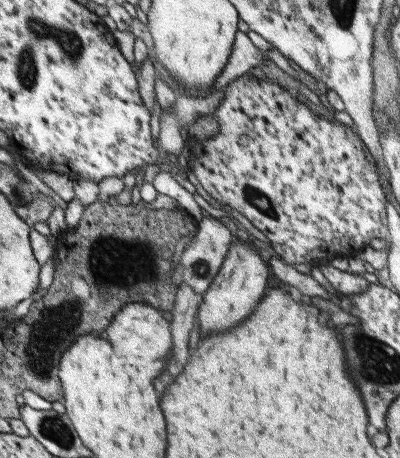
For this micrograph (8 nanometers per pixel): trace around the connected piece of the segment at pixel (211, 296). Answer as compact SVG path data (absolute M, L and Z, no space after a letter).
M237 237L231 240L217 275L213 276L211 284L201 294L202 299L196 311L199 329L203 333L221 331L225 327L235 325L243 317L247 317L249 311L254 313L255 303L261 302L265 281L267 281L267 267L257 255L255 246L251 245L250 241L237 241Z

